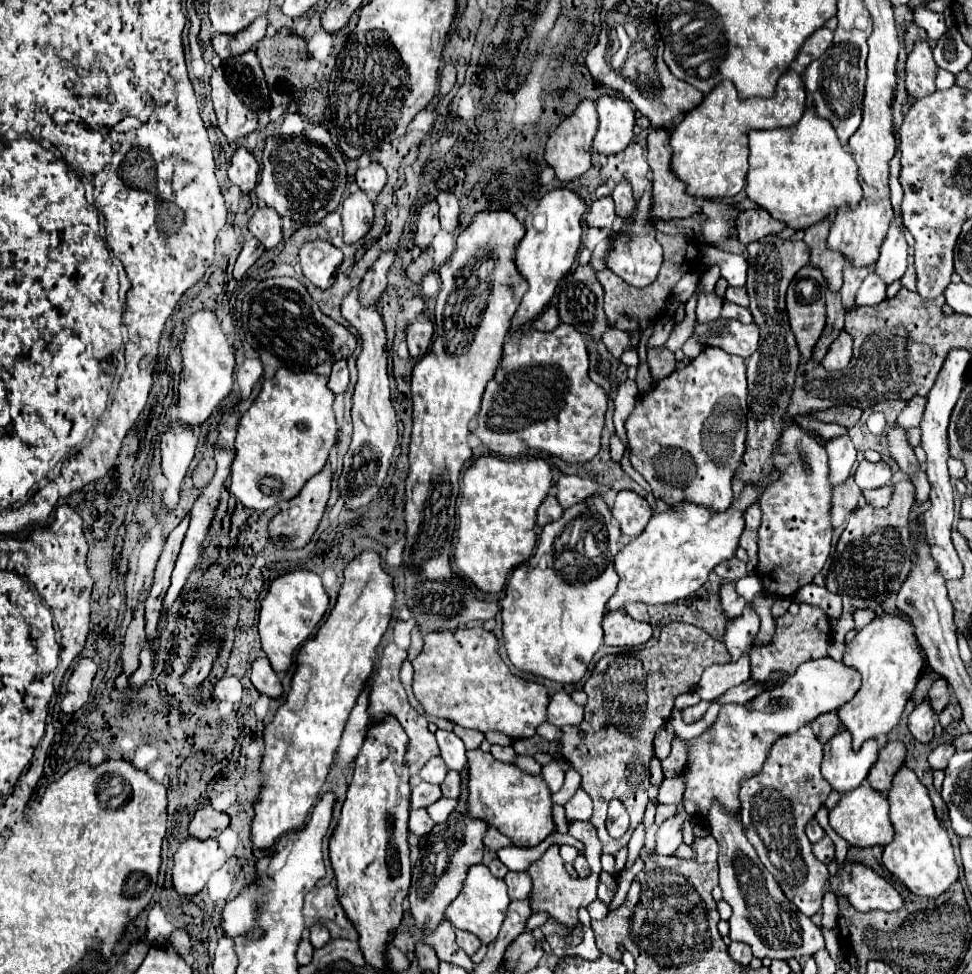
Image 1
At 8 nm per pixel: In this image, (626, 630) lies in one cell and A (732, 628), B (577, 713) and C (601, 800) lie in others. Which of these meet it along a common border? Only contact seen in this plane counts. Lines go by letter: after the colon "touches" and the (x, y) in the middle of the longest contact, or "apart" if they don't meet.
A: apart
B: apart
C: touches (637, 647)

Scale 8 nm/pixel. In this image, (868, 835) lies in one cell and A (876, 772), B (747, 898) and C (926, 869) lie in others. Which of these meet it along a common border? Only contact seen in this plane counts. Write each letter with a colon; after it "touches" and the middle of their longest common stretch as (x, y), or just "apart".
A: touches (873, 788)
B: apart
C: touches (889, 820)

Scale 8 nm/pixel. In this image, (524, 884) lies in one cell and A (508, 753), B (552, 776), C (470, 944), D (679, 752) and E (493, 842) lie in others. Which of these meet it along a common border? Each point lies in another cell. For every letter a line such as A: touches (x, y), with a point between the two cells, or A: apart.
A: apart
B: apart
C: apart
D: apart
E: apart

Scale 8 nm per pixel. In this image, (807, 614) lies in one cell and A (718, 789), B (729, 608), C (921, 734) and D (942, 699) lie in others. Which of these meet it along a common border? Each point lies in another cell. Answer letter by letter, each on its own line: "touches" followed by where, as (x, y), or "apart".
A: touches (795, 672)
B: apart
C: apart
D: apart

